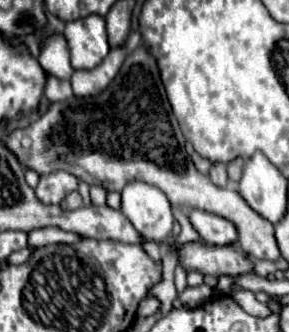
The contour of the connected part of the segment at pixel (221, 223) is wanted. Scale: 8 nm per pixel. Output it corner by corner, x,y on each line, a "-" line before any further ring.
191,210
189,220
193,228
199,232
199,236
203,238
203,242
207,244
227,246
227,244
237,244
239,240
235,224
217,214
209,214
203,210

